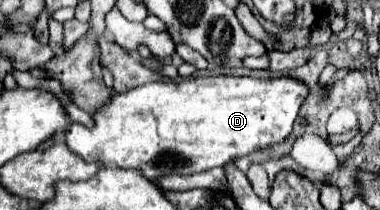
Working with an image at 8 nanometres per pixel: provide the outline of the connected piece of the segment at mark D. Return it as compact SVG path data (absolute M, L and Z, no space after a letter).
M199 76L183 78L181 82L151 82L133 88L125 94L115 94L107 108L101 108L93 120L95 126L89 130L79 122L73 122L67 132L67 146L83 160L101 160L103 166L137 168L151 182L157 182L169 174L197 174L211 168L225 168L229 162L239 160L255 150L265 150L273 144L283 142L301 110L303 100L309 94L309 86L291 76L279 78L249 78L249 76Z

